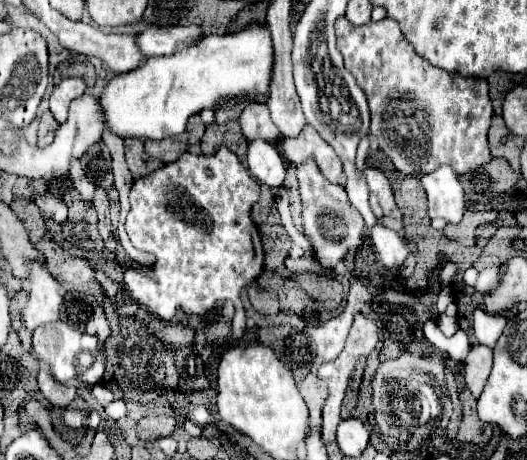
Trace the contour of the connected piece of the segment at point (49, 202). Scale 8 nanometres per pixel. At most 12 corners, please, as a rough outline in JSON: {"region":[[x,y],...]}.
{"region":[[57,194],[35,195],[41,212],[57,224],[67,220],[67,206]]}

